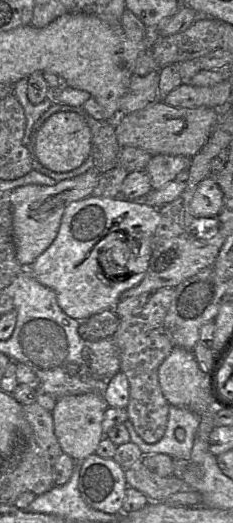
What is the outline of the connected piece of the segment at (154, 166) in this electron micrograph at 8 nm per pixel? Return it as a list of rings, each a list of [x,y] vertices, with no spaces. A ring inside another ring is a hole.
[[[154,154],[144,169],[153,190],[159,190],[173,181],[178,173],[188,170],[191,158],[183,155]]]

